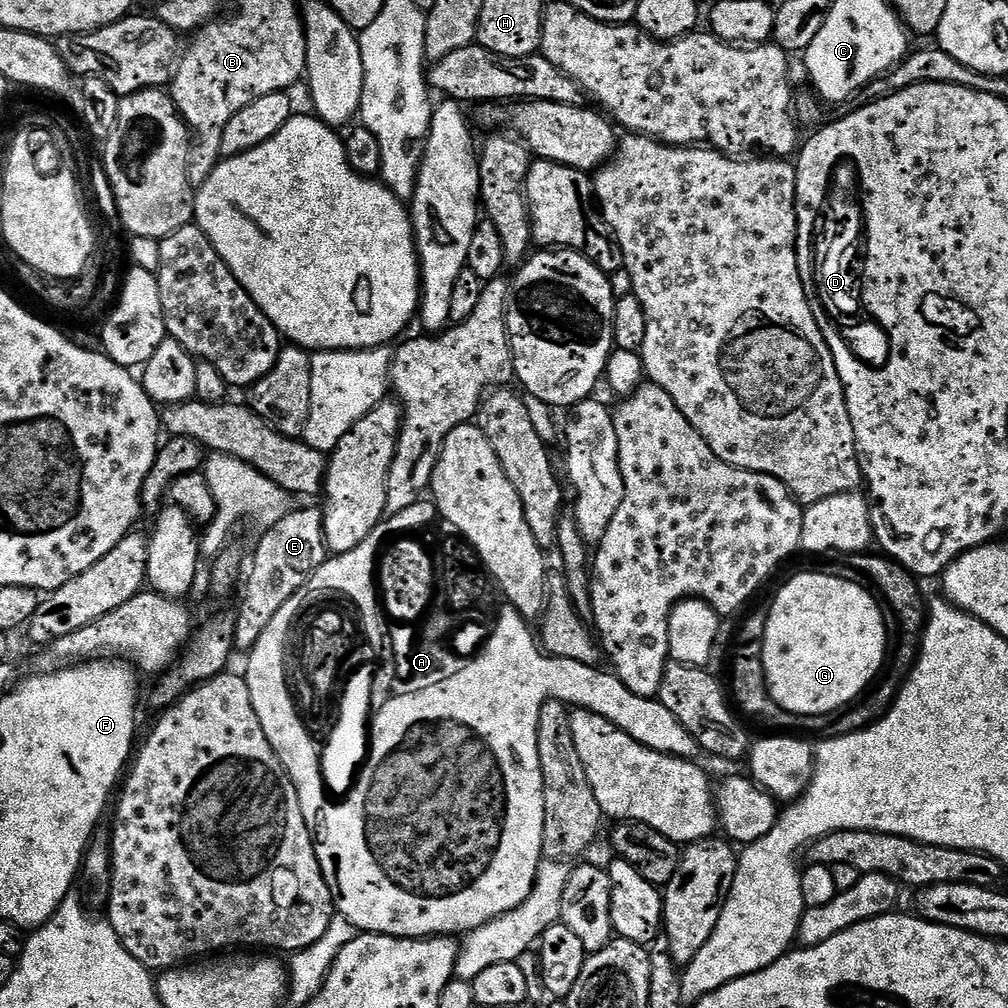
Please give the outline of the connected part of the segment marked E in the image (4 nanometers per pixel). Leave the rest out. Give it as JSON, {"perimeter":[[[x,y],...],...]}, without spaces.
{"perimeter":[[[293,507],[263,535],[252,556],[252,573],[249,576],[247,573],[242,584],[244,598],[240,612],[235,613],[237,649],[252,649],[258,638],[262,638],[277,623],[286,601],[293,599],[301,588],[308,585],[313,574],[330,558],[328,543],[324,540],[324,513],[319,507]]]}

